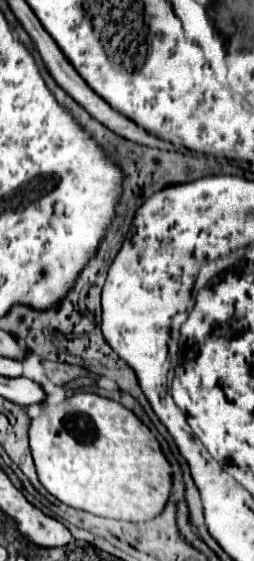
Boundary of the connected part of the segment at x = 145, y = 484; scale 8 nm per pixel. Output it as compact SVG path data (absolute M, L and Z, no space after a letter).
M76 392L70 398L66 398L62 404L50 404L50 410L42 410L40 416L36 416L36 418L30 420L30 426L28 426L28 442L30 442L30 450L32 450L32 458L34 458L34 466L36 466L36 474L38 474L40 484L54 498L58 498L60 502L64 502L64 504L68 504L68 506L72 506L76 510L84 510L84 512L90 512L90 514L96 514L96 516L104 516L104 518L116 518L116 520L128 520L128 522L142 522L142 520L154 518L154 516L158 516L162 512L162 508L164 508L164 504L168 500L168 494L172 490L170 464L166 462L166 458L164 458L162 450L160 450L160 444L152 436L152 432L128 408L124 408L122 404L118 404L114 400L102 398L98 394L92 394L92 392Z

